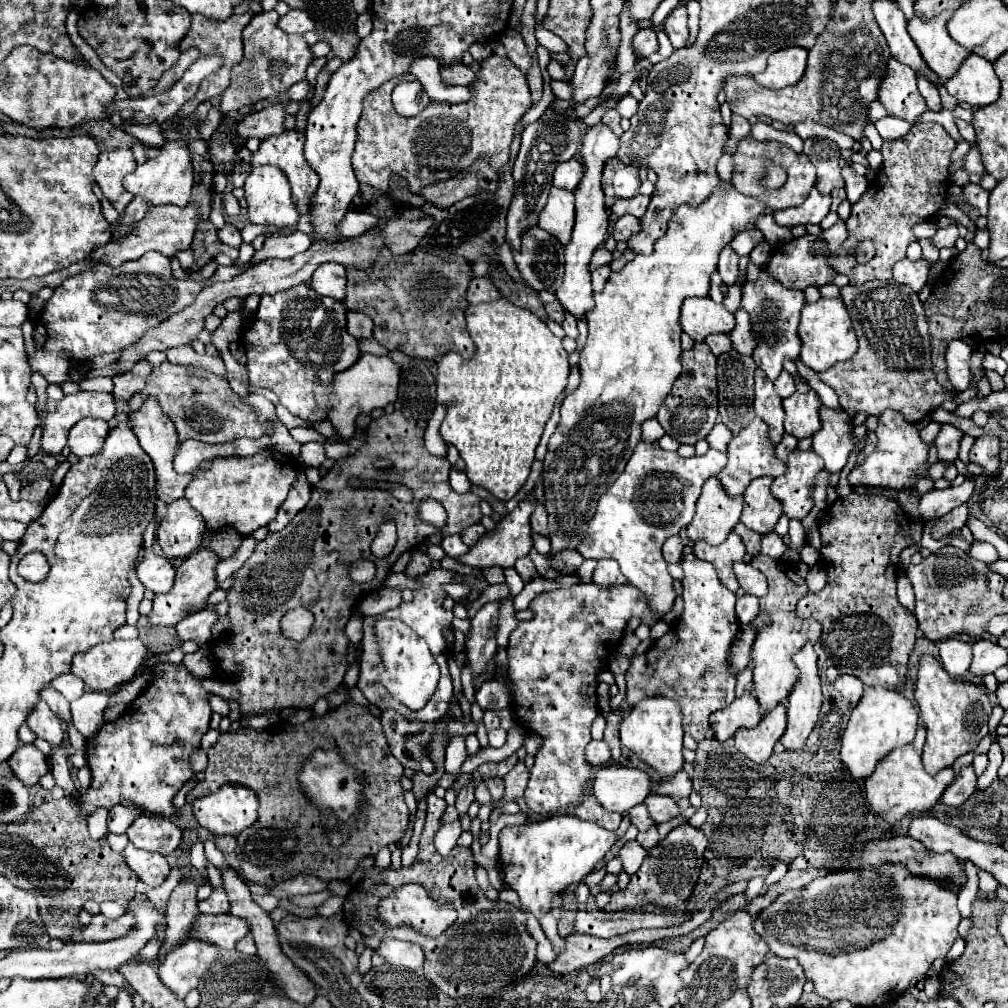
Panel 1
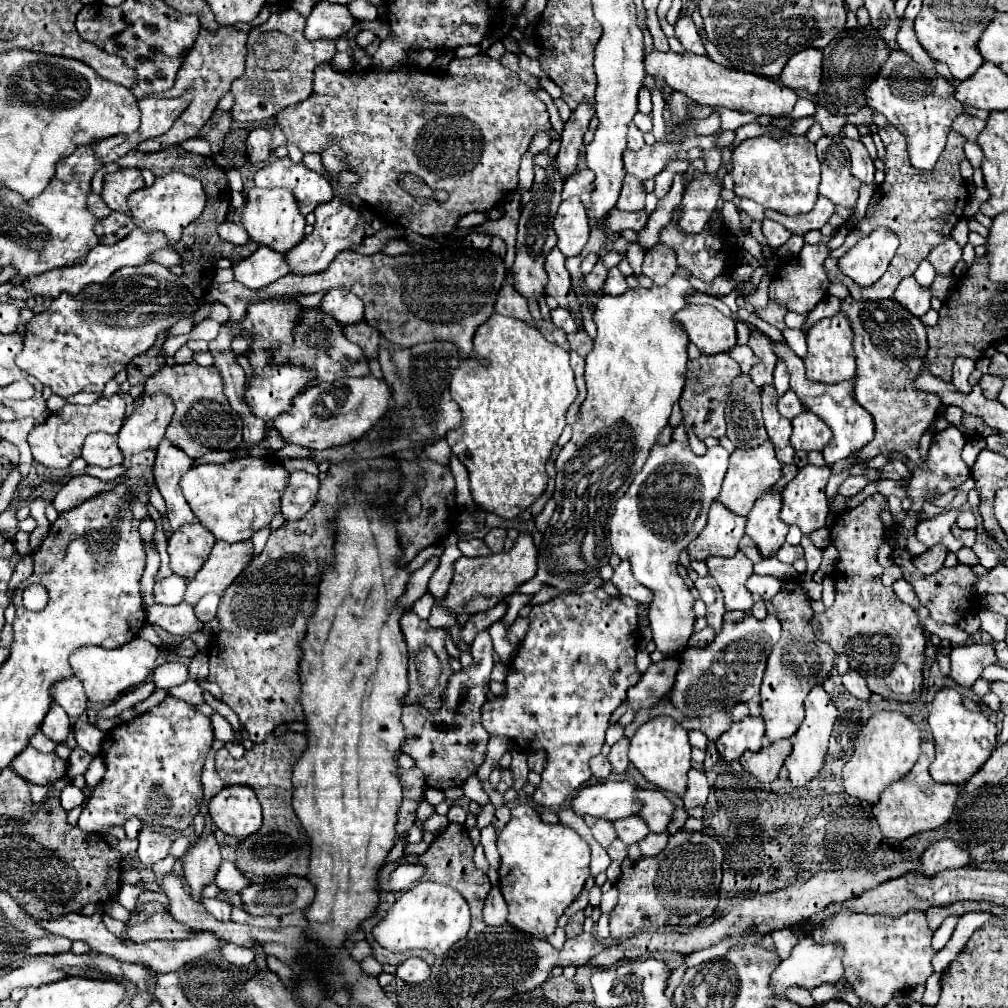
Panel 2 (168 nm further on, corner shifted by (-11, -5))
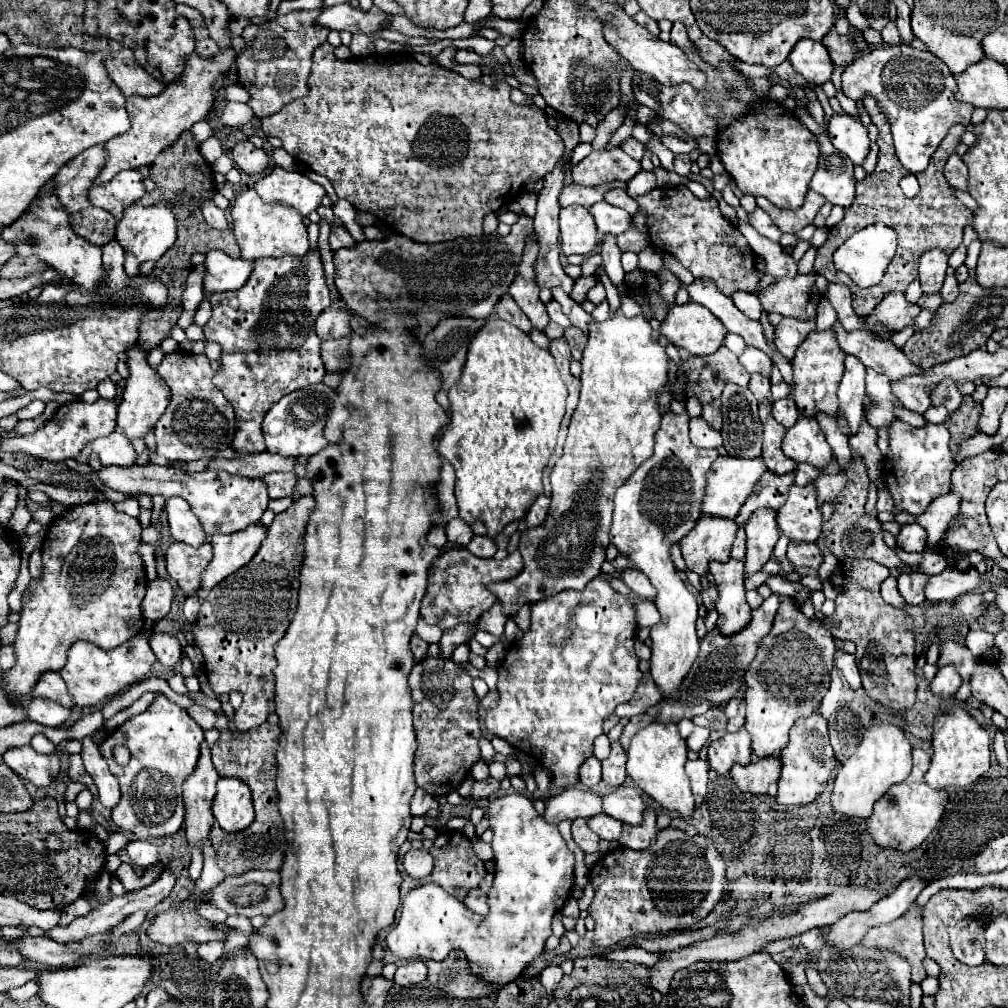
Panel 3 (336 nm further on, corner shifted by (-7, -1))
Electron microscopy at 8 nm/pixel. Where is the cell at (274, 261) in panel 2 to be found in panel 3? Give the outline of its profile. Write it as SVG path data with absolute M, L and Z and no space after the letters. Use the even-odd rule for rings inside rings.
M210 250L206 254L206 282L204 288L210 292L224 292L224 290L238 290L248 282L252 274L254 260L232 258L222 250Z

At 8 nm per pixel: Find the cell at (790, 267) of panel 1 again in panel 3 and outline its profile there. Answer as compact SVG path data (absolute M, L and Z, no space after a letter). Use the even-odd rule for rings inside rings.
M796 274L794 278L778 278L758 298L766 312L778 312L796 320L810 320L816 316L816 306L822 294L816 288L816 274Z

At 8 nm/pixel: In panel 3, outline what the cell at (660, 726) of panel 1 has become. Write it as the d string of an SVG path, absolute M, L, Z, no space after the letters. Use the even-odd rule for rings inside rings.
M652 722L630 740L628 748L628 776L656 802L662 804L666 810L678 812L682 818L688 818L694 810L694 796L690 792L690 780L684 772L688 746L686 740L680 736L676 724L660 724Z

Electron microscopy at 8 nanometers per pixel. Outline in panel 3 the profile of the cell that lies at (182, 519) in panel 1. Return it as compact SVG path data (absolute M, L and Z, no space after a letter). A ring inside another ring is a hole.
M174 542L166 552L166 570L172 580L180 586L184 596L196 594L200 576L212 560L212 546L204 542L200 548L192 548L184 542Z

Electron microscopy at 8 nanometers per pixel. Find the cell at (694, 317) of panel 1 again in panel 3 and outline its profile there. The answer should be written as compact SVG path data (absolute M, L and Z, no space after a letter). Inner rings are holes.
M686 302L668 312L660 326L660 334L694 356L708 356L722 346L728 330L708 308L696 302Z

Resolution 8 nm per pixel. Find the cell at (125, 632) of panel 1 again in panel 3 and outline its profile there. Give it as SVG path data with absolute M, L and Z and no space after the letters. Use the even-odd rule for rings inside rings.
M154 632L150 636L150 646L156 654L156 658L164 664L164 666L176 666L182 658L182 646L178 642L176 636L172 634L160 634L160 632Z

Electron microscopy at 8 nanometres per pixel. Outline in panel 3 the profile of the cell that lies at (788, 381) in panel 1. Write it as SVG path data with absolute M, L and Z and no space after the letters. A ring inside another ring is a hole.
M784 398L784 400L776 400L776 402L774 402L772 416L774 416L784 428L792 428L792 424L796 424L796 420L800 418L800 412L798 412L796 402L794 402L792 398Z

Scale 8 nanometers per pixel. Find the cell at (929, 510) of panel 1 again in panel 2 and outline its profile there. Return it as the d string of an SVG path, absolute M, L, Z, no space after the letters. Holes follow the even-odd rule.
M952 510L948 514L940 514L936 518L928 518L924 522L918 524L916 528L916 538L926 546L926 548L932 548L934 544L944 544L950 552L956 552L960 550L964 544L960 540L956 540L950 532L952 524L956 522L958 518L958 510Z

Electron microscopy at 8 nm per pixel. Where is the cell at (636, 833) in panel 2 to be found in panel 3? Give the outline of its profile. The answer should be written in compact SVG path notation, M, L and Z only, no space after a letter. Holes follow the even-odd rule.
M598 814L598 816L592 816L592 818L588 820L588 826L590 826L602 840L614 842L616 836L620 836L620 832L622 832L624 822L622 822L622 820L612 820L612 816Z

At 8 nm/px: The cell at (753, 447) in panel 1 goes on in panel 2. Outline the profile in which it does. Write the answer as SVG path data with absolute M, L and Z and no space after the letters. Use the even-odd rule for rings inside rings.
M764 442L764 446L760 448L752 448L748 452L740 452L736 450L730 456L730 466L726 470L724 482L722 482L722 492L718 496L720 504L726 506L730 512L736 512L738 516L746 516L754 502L766 492L770 490L778 480L782 478L782 464L776 460L774 452L772 452L772 442Z

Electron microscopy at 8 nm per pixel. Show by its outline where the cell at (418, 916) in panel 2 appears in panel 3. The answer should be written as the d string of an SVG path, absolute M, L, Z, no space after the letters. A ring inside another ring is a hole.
M514 792L502 798L496 798L488 806L490 830L494 832L492 850L494 850L494 881L487 893L490 912L487 916L478 916L470 912L456 896L448 894L438 884L422 884L408 892L402 900L400 918L386 936L386 946L396 958L432 958L444 960L444 954L452 949L460 949L472 964L480 964L480 970L474 970L480 978L492 984L506 984L520 978L522 970L544 952L546 938L552 934L550 922L556 912L562 910L566 900L572 894L574 886L574 854L568 850L562 834L556 824L548 824L534 808L532 800L524 794Z

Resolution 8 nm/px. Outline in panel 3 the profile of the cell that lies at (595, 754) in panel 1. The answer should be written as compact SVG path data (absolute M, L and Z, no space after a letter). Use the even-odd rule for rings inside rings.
M590 756L582 768L580 768L580 782L586 786L586 788L592 788L596 784L600 784L602 780L602 768L600 768L600 760L596 756Z

